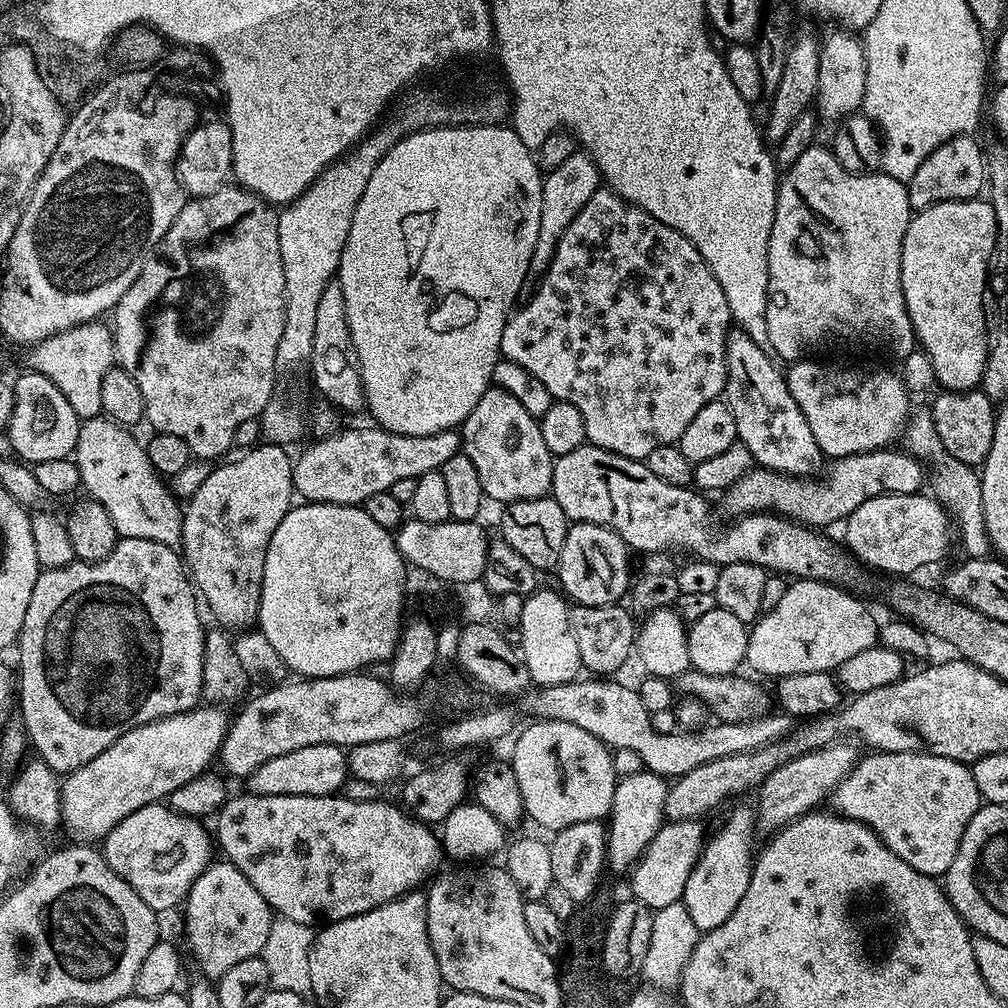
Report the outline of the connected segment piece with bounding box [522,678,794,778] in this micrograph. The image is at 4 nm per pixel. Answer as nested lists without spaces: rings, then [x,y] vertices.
[[[577,678],[558,686],[529,687],[522,696],[525,710],[536,720],[557,720],[558,722],[570,722],[574,726],[582,726],[582,730],[586,730],[586,734],[594,734],[594,738],[598,738],[603,744],[608,745],[609,749],[621,748],[624,752],[637,752],[641,762],[644,763],[641,765],[647,771],[665,778],[681,776],[714,758],[726,758],[726,754],[756,752],[762,746],[785,739],[794,728],[793,717],[783,714],[769,714],[760,716],[757,720],[749,720],[747,724],[716,722],[701,730],[677,730],[670,734],[658,734],[658,730],[654,730],[652,725],[652,713],[646,710],[646,706],[642,706],[642,698],[638,698],[635,687],[629,686],[627,688],[626,685],[619,684],[616,678],[584,679]]]

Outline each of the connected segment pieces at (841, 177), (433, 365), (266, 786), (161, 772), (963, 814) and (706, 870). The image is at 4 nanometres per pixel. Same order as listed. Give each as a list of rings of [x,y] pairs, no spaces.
[[[813,146],[806,150],[794,166],[790,166],[779,177],[776,190],[776,213],[774,226],[770,230],[768,247],[768,301],[766,302],[766,326],[770,333],[770,342],[774,345],[777,357],[781,361],[795,362],[805,358],[824,354],[827,348],[869,348],[872,352],[885,352],[888,356],[897,356],[904,360],[912,351],[917,351],[916,332],[912,329],[910,314],[906,310],[906,298],[902,294],[902,238],[906,238],[908,224],[912,220],[914,209],[910,206],[905,181],[895,180],[883,174],[859,176],[842,166],[834,158],[831,147]]]
[[[475,123],[464,124],[461,128],[424,126],[416,130],[420,132],[401,135],[399,142],[384,155],[382,162],[374,166],[374,174],[370,174],[370,182],[366,182],[366,190],[362,198],[358,198],[358,210],[354,210],[354,222],[350,222],[350,234],[342,250],[338,279],[346,302],[348,338],[354,349],[354,363],[360,369],[360,381],[364,387],[364,402],[367,411],[372,411],[376,419],[373,421],[394,434],[425,436],[451,432],[463,425],[470,410],[478,406],[478,398],[482,398],[492,384],[494,366],[502,358],[502,330],[521,299],[524,279],[530,276],[528,267],[542,222],[542,169],[533,149],[525,146],[511,126]]]
[[[336,744],[322,746],[302,746],[302,750],[290,750],[290,754],[282,754],[278,758],[270,758],[270,762],[262,762],[254,774],[246,778],[247,791],[253,796],[334,796],[344,787],[348,779],[348,757],[345,749]]]
[[[197,706],[179,716],[167,716],[154,724],[143,724],[133,732],[122,734],[118,742],[114,742],[92,763],[82,766],[76,772],[67,773],[60,785],[60,818],[62,828],[73,837],[73,841],[84,839],[88,842],[100,842],[108,835],[108,831],[122,818],[126,818],[134,810],[142,810],[147,804],[161,803],[172,792],[184,786],[188,780],[205,773],[208,763],[213,763],[214,757],[224,745],[224,737],[228,734],[230,716],[220,706]]]
[[[872,750],[869,756],[861,755],[856,761],[854,770],[846,774],[846,778],[835,790],[835,811],[839,815],[857,820],[865,824],[906,866],[914,866],[922,874],[933,878],[943,877],[950,862],[954,862],[954,854],[958,854],[958,846],[962,842],[962,834],[966,834],[966,826],[970,818],[982,806],[982,797],[974,782],[974,774],[969,765],[935,756],[929,752],[881,752]]]
[[[751,807],[734,808],[725,816],[718,830],[705,839],[704,849],[687,879],[682,901],[701,932],[716,929],[726,922],[749,888],[754,863],[751,836],[755,832],[755,811]]]

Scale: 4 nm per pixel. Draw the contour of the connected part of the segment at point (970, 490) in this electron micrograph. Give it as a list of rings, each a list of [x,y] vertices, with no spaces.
[[[913,411],[904,427],[902,437],[903,447],[921,462],[926,462],[929,469],[936,471],[936,492],[934,499],[938,501],[945,512],[954,521],[954,528],[960,531],[960,544],[964,547],[964,556],[968,558],[984,558],[989,555],[990,545],[986,526],[982,518],[982,482],[979,471],[973,465],[958,462],[942,446],[942,438],[938,438],[938,430],[934,430],[931,411]]]

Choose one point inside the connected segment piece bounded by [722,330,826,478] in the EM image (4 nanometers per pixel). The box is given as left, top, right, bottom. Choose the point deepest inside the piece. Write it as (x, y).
(767, 420)

